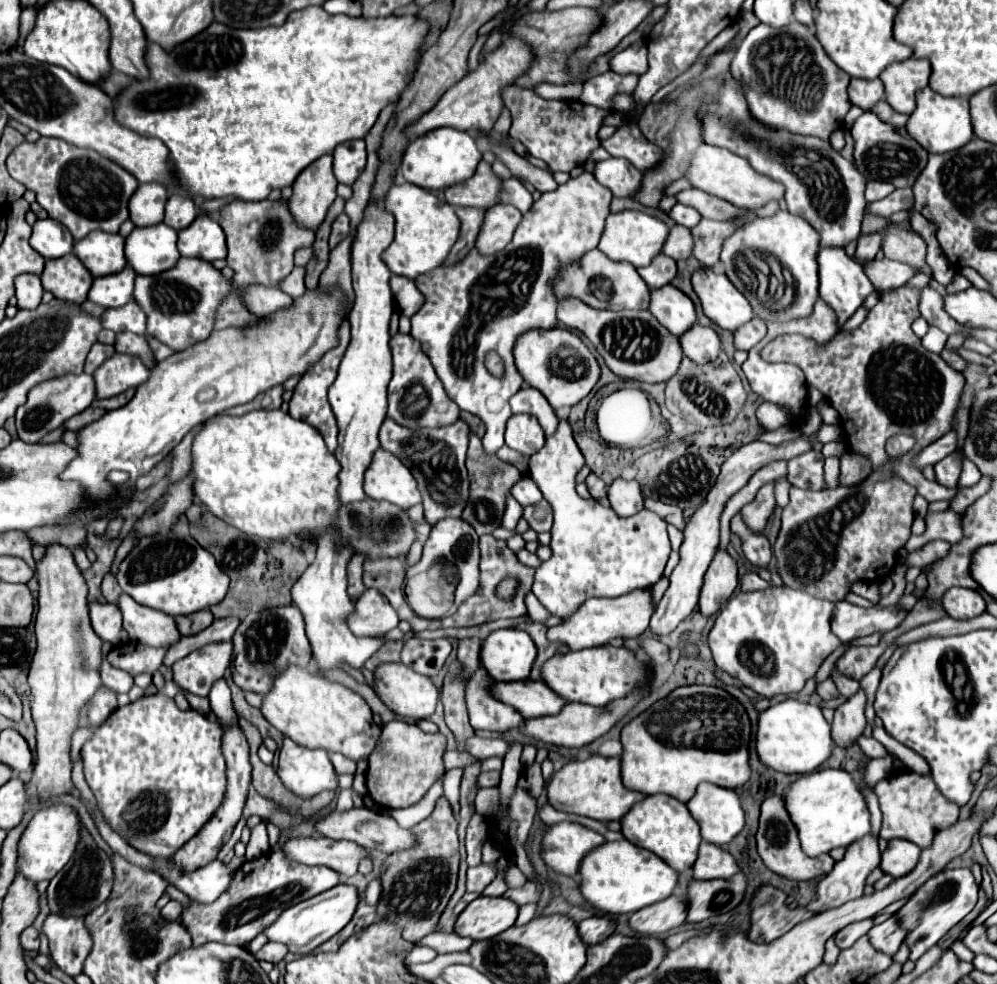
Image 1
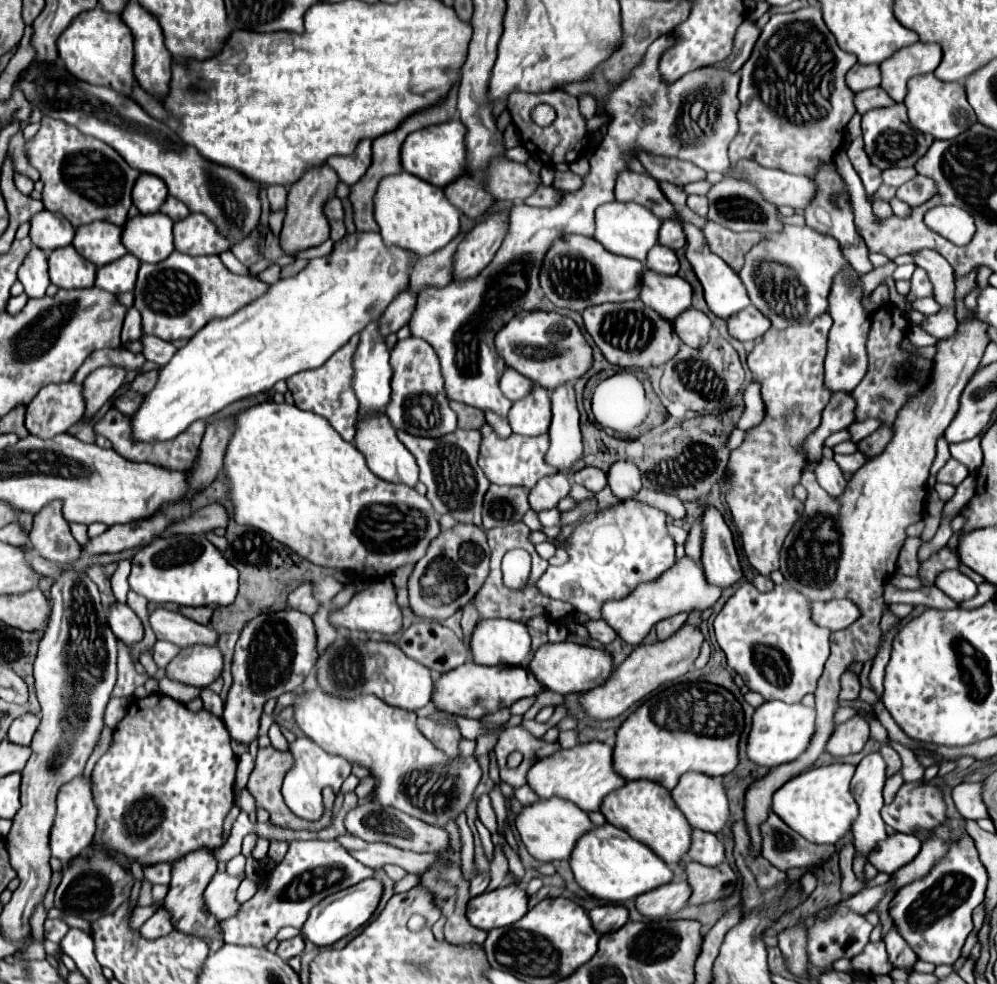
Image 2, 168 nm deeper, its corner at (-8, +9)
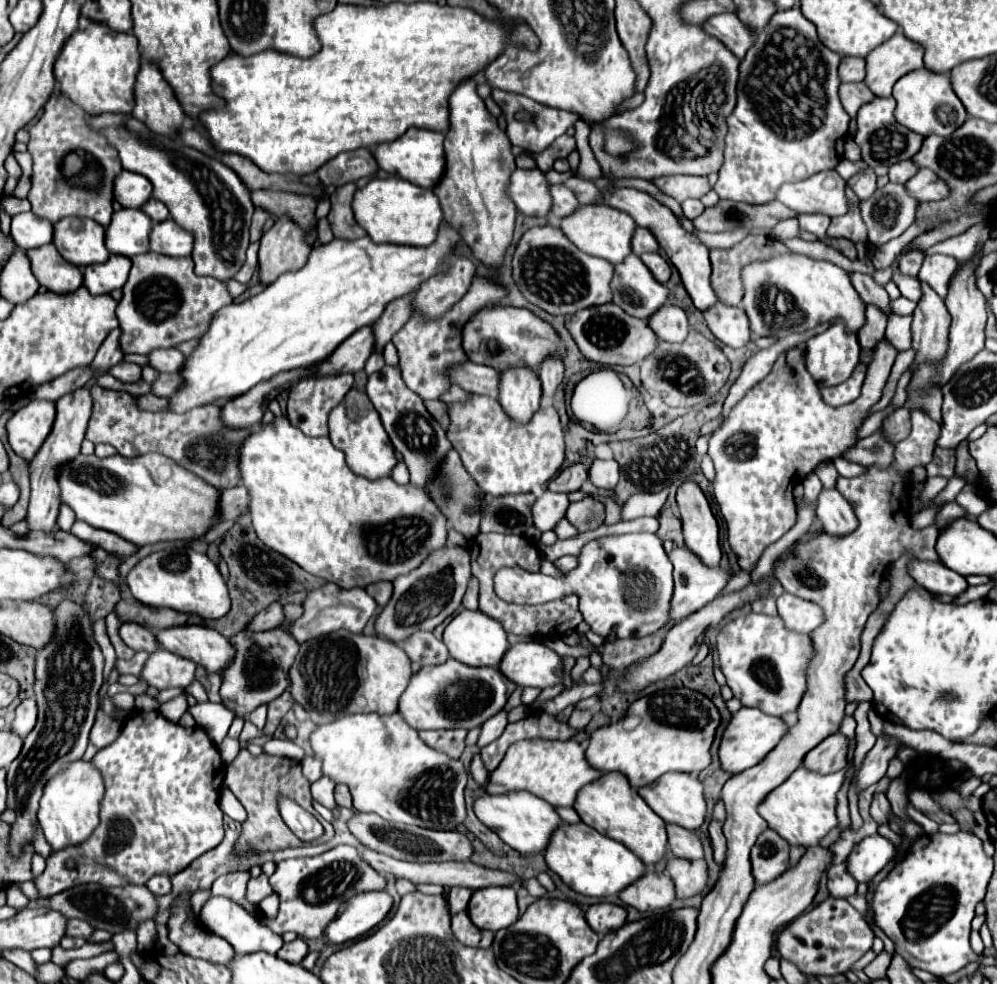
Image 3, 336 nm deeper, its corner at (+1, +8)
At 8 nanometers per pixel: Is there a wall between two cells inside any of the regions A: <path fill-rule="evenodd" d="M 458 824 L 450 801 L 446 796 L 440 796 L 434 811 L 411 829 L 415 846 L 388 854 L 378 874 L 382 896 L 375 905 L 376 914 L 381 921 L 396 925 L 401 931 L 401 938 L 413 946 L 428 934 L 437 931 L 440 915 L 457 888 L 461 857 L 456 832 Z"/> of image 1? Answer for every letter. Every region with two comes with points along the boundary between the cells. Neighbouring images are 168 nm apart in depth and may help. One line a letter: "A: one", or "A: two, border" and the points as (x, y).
A: one

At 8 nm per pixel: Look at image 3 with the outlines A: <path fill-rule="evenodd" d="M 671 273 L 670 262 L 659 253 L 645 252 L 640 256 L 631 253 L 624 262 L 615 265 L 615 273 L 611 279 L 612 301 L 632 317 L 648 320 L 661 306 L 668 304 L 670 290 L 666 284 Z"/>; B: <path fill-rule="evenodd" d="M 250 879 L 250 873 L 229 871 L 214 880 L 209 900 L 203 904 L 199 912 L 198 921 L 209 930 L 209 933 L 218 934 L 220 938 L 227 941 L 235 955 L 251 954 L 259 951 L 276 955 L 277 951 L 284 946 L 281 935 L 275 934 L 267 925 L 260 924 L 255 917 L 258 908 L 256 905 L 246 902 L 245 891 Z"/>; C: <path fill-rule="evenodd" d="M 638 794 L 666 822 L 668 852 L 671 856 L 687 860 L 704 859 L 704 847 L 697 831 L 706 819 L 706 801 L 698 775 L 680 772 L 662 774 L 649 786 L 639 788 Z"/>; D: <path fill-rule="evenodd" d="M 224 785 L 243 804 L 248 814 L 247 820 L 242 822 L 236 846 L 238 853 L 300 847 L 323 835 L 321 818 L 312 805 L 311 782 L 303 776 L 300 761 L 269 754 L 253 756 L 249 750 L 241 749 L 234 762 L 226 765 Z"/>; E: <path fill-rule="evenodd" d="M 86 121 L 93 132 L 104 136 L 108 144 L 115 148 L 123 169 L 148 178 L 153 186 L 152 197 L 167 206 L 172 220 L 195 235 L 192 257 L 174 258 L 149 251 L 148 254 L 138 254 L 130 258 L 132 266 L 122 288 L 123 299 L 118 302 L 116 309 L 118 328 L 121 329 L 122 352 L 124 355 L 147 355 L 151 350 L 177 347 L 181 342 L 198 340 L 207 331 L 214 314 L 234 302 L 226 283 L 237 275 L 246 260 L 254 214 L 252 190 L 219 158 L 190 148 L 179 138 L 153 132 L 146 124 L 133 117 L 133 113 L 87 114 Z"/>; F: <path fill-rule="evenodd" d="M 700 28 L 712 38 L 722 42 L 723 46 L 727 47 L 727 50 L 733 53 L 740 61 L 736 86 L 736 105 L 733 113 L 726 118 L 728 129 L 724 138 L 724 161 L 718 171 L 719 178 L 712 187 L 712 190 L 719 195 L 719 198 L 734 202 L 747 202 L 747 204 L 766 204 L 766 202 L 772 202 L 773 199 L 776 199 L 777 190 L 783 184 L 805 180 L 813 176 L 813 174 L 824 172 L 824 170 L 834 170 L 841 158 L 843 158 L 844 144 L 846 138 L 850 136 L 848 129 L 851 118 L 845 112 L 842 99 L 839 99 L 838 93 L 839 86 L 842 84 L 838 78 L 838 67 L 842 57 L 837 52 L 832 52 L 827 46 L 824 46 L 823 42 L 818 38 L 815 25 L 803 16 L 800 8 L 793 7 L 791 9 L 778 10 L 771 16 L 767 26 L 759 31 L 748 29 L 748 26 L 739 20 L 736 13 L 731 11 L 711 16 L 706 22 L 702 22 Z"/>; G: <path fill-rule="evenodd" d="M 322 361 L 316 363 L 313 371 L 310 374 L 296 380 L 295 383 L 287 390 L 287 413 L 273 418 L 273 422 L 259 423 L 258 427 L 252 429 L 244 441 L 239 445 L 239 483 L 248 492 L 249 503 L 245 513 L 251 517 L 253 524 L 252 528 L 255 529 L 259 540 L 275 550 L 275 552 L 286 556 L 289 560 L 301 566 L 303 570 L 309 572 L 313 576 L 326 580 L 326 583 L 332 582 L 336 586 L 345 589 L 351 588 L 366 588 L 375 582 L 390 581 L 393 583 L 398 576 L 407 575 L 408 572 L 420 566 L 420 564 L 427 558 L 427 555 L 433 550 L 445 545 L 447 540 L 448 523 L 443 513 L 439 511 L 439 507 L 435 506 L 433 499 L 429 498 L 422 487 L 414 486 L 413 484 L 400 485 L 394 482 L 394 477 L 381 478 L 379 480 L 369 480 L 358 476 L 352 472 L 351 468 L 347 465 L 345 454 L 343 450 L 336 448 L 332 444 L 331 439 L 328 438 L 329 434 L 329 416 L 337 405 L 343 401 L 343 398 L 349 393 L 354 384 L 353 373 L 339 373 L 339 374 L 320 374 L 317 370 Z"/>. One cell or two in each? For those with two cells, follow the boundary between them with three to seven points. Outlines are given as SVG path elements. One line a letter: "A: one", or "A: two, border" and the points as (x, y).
A: two, border (640, 256), (640, 260), (649, 272), (658, 281), (665, 284)
B: two, border (212, 895), (229, 897), (254, 914)
C: two, border (666, 824), (674, 823), (696, 832)
D: two, border (317, 816), (290, 796), (281, 794), (277, 798), (277, 809), (282, 821), (305, 843)
E: two, border (192, 257), (193, 270), (198, 275), (211, 275), (226, 282)
F: two, border (756, 31), (752, 44), (740, 61)
G: two, border (286, 414), (289, 421), (305, 434), (327, 436)

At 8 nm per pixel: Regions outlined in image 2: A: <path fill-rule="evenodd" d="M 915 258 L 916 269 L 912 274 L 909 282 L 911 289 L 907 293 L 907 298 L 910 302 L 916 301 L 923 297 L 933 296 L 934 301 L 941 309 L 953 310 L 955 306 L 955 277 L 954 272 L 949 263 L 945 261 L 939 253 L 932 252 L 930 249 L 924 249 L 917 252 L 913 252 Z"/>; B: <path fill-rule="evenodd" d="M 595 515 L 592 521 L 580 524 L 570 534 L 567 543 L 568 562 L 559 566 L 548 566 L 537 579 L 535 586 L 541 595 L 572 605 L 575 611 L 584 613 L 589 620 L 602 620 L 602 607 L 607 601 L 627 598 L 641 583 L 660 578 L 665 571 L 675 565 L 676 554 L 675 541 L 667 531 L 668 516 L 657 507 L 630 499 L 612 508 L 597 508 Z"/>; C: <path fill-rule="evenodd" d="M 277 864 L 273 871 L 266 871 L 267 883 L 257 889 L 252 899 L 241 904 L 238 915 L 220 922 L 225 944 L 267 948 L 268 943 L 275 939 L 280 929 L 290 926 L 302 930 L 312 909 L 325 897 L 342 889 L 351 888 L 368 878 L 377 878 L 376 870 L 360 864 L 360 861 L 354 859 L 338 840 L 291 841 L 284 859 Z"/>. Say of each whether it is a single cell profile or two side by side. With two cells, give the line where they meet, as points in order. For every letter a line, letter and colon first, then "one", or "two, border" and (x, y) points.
A: two, border (916, 266), (919, 266), (927, 275), (931, 282), (933, 295)
B: one
C: one

